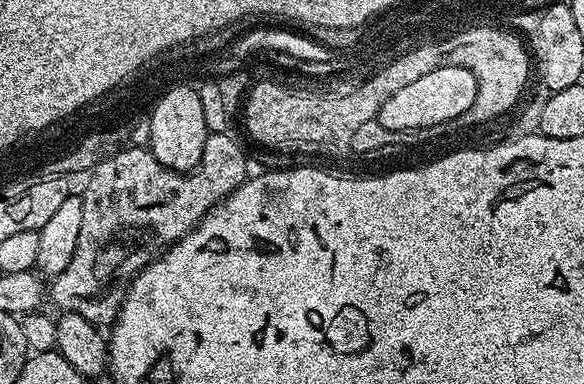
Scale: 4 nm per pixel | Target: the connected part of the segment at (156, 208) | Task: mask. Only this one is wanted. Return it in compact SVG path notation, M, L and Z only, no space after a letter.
M227 133L208 134L201 161L192 171L169 169L161 165L161 161L157 161L157 157L153 157L146 146L130 145L92 168L85 179L87 188L81 191L81 234L77 237L77 249L73 249L73 261L69 261L69 269L65 269L50 284L51 299L60 307L60 312L72 311L96 325L114 324L131 280L138 275L139 270L190 233L212 207L216 207L230 191L237 189L248 178L247 159L229 136Z

